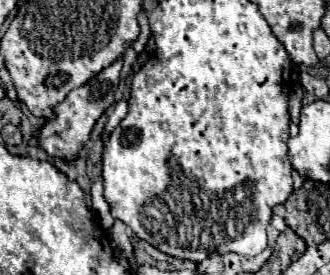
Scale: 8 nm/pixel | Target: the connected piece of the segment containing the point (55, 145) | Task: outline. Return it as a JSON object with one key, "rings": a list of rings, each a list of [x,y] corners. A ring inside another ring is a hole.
{"rings":[[[121,58],[115,60],[111,66],[107,66],[103,72],[99,72],[95,78],[91,78],[85,86],[71,90],[67,94],[67,98],[55,108],[55,118],[47,120],[47,124],[41,128],[41,134],[39,134],[39,142],[49,156],[59,156],[59,158],[65,158],[65,160],[73,160],[79,154],[81,146],[89,140],[89,134],[91,134],[95,122],[99,120],[99,116],[111,104],[115,104],[113,94],[115,94],[115,88],[119,84],[121,66],[123,66],[123,60]]]}

